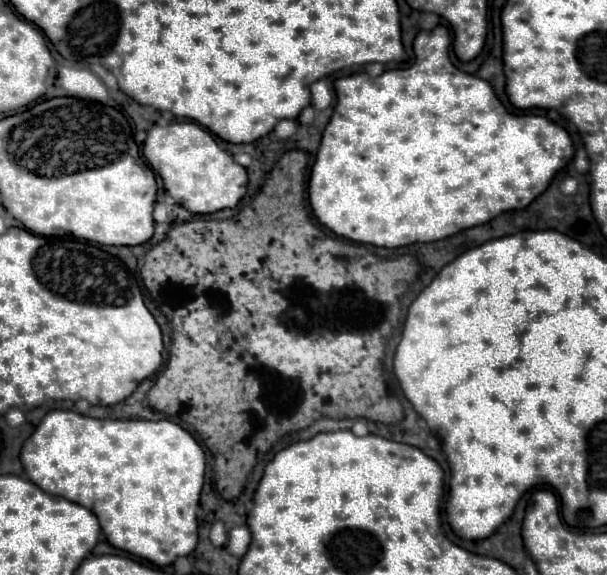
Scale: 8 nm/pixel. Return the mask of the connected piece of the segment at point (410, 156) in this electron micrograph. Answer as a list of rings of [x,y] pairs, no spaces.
[[[438,25],[432,31],[420,31],[416,35],[412,67],[384,71],[378,77],[372,77],[368,73],[356,73],[356,75],[340,77],[334,81],[338,101],[334,107],[334,115],[330,117],[330,121],[322,133],[318,155],[316,155],[316,161],[310,171],[308,201],[310,201],[312,213],[316,215],[316,219],[324,227],[334,231],[336,235],[352,239],[352,241],[376,245],[376,247],[388,247],[388,249],[410,245],[410,243],[432,243],[432,241],[456,235],[464,229],[484,225],[504,211],[528,207],[550,185],[556,171],[560,171],[572,157],[574,147],[572,147],[572,141],[570,141],[570,135],[566,133],[566,129],[562,129],[560,125],[556,125],[540,115],[512,115],[512,113],[508,113],[504,109],[504,105],[496,99],[488,81],[478,79],[468,73],[462,73],[452,65],[452,61],[448,57],[448,47],[450,47],[450,33],[444,25]]]

